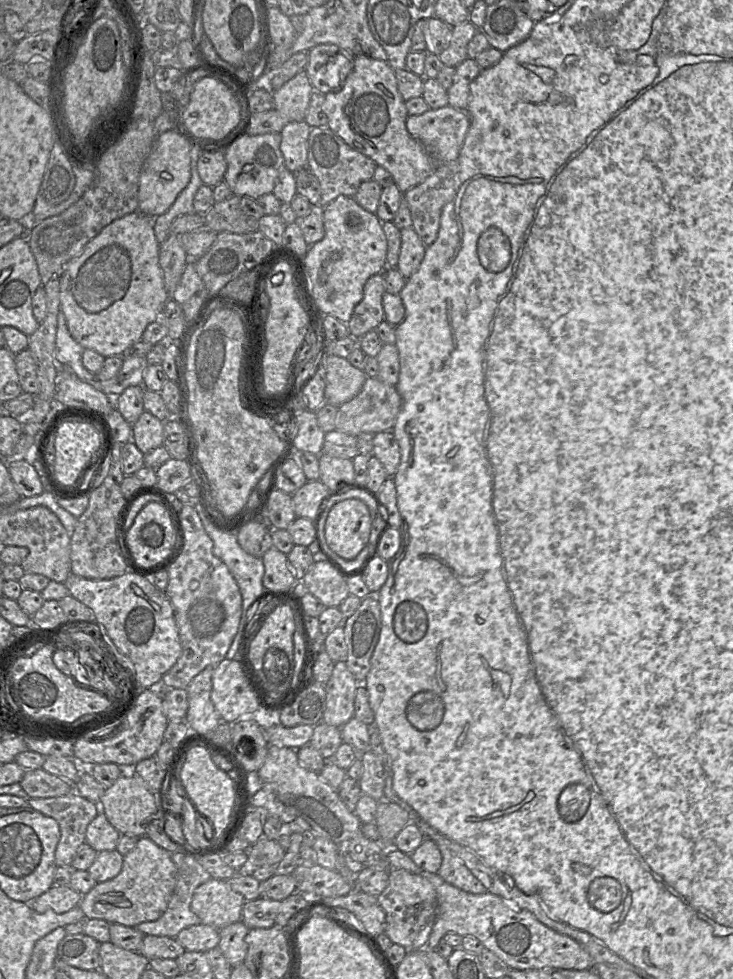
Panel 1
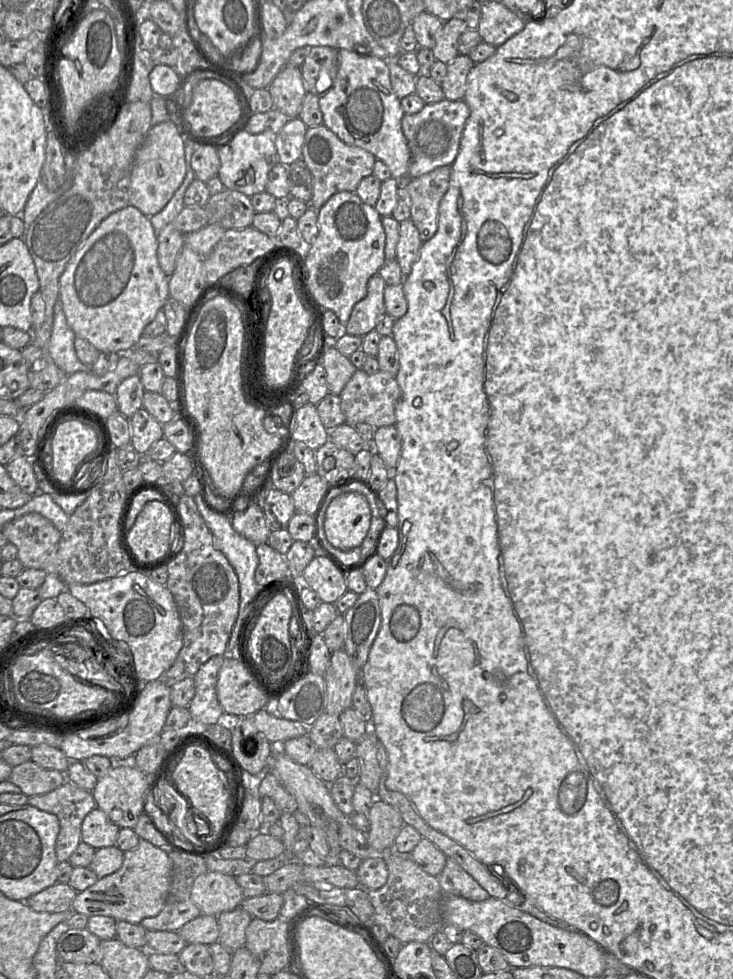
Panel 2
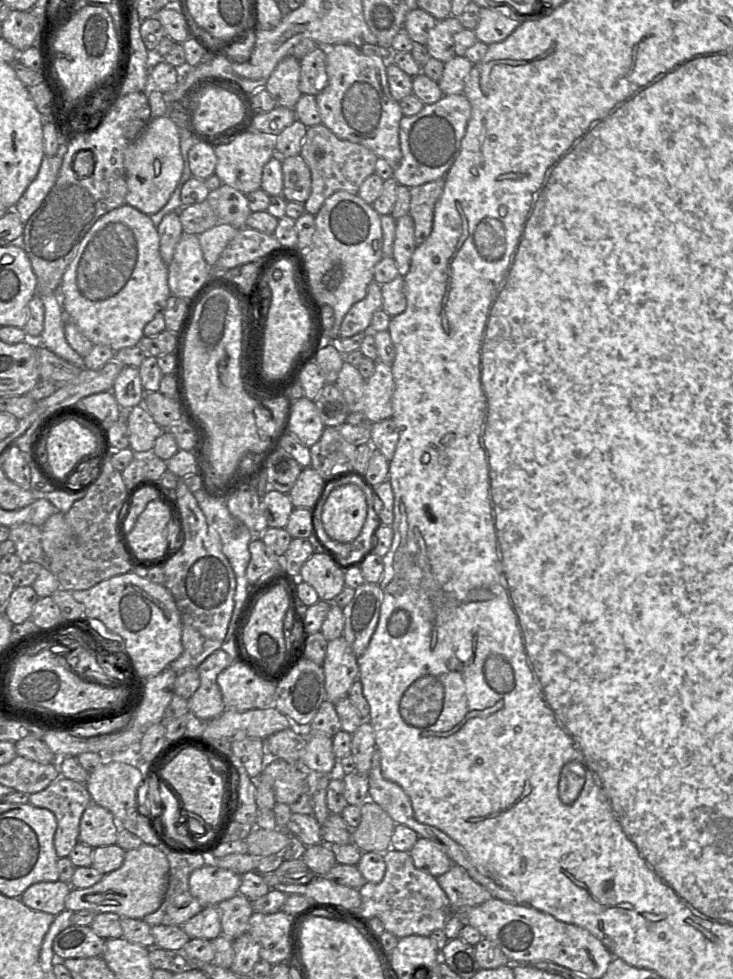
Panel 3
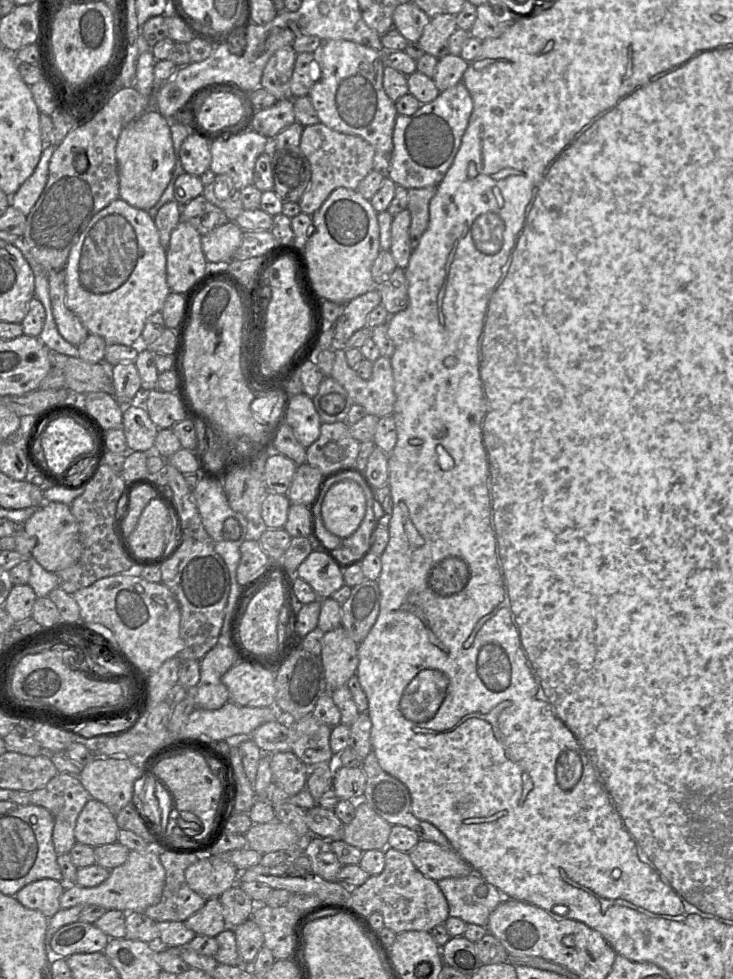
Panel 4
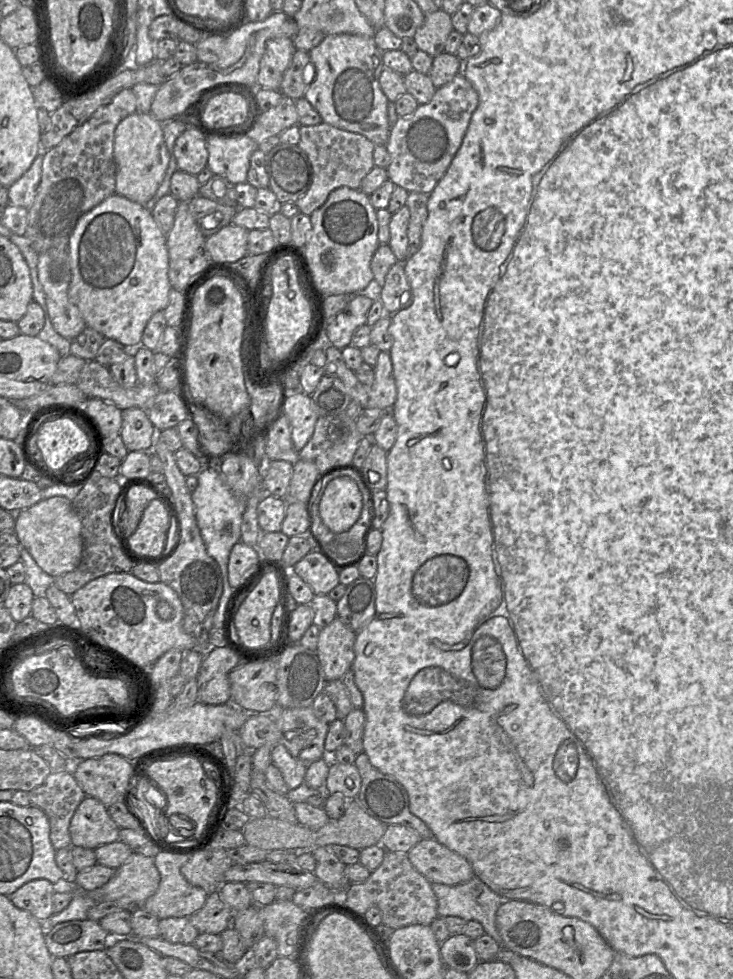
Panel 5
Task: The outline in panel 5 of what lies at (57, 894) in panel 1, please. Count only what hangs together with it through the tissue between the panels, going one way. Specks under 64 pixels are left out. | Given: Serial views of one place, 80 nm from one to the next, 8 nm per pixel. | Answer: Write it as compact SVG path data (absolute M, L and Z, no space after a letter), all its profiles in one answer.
M35 879L8 897L17 908L30 912L40 921L46 921L54 914L53 895L58 888L46 879Z

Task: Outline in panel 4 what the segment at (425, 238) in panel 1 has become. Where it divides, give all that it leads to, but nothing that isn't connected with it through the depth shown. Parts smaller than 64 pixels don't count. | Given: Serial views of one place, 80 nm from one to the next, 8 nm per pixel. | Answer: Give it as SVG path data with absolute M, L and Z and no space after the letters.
M436 186L408 189L407 208L411 214L409 237L411 249L415 249L429 223L429 203L436 192Z

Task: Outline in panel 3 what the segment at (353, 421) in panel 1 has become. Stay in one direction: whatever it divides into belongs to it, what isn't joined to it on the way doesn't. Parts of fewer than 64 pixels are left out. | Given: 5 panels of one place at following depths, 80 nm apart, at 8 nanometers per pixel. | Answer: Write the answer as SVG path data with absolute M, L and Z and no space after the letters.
M344 361L335 384L346 401L349 413L363 413L372 423L392 418L394 379L391 365L382 361L375 361L375 369L372 376L363 378L357 367Z

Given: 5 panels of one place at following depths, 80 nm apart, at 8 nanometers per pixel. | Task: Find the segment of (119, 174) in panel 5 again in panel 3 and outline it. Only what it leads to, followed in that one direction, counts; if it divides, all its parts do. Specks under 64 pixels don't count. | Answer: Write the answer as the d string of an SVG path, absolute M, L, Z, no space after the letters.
M167 115L151 119L136 140L126 148L124 166L126 204L146 215L160 211L169 201L183 172L179 127Z

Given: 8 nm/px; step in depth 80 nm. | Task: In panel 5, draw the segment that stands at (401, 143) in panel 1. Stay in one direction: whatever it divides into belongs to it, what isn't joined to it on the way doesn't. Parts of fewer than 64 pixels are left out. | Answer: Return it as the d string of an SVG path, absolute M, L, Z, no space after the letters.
M354 34L326 35L318 46L308 52L315 75L304 94L323 122L361 134L375 145L386 145L390 134L387 112L389 100L379 83L384 68L383 52L370 37Z

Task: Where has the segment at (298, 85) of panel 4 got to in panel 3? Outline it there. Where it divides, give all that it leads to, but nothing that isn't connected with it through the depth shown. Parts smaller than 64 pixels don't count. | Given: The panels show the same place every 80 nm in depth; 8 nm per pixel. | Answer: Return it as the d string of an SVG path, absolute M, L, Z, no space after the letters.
M318 46L299 61L299 90L302 94L316 96L327 84L326 58L324 58L324 54L327 54L327 48Z

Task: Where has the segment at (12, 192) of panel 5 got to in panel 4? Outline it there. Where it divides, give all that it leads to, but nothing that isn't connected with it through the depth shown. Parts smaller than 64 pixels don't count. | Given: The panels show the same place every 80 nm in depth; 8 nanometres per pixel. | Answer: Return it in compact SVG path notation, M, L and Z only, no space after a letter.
M45 145L40 161L33 174L21 185L19 190L10 197L10 204L25 216L41 196L49 173L49 162L57 146Z

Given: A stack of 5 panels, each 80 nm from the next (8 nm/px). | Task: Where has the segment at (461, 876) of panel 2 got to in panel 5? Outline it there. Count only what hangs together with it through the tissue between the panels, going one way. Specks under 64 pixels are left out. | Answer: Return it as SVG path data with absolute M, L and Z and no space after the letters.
M478 876L455 886L439 883L431 883L431 886L437 899L439 917L455 916L466 921L478 921L485 933L502 946L502 937L495 928L496 914L499 907L509 900L492 891Z

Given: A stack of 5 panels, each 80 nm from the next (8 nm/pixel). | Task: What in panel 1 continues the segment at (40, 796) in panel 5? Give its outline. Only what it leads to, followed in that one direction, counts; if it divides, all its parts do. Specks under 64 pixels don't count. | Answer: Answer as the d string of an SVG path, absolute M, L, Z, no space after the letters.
M74 789L63 796L26 799L28 806L58 823L60 839L55 850L55 862L57 866L70 866L85 843L89 823L102 812L99 803L89 801Z

